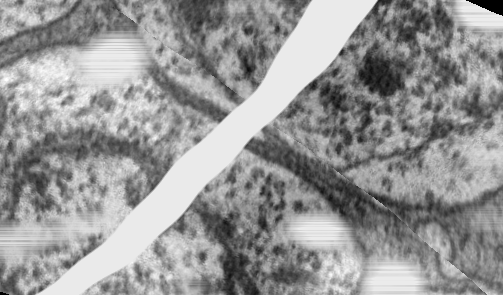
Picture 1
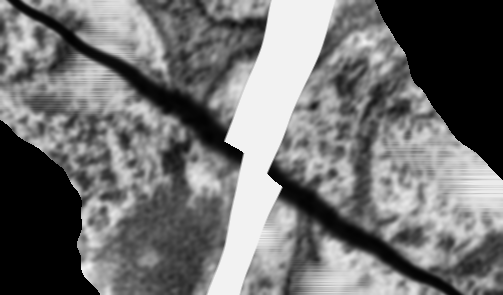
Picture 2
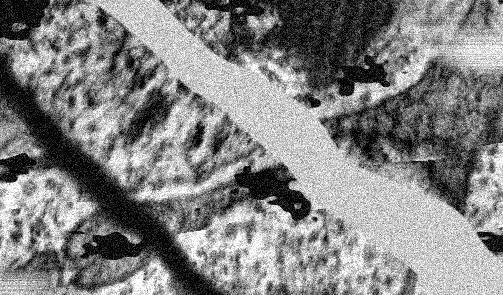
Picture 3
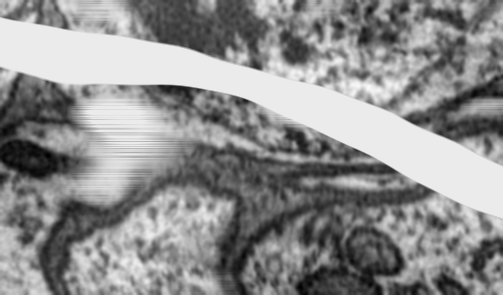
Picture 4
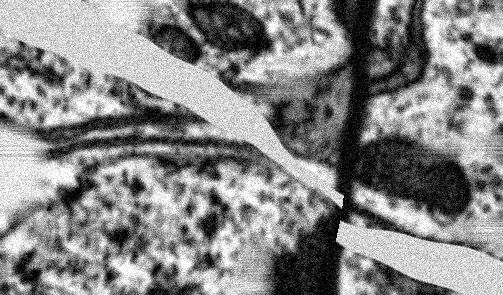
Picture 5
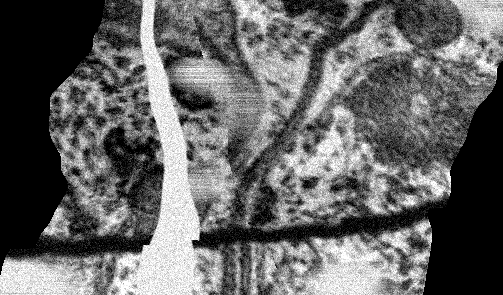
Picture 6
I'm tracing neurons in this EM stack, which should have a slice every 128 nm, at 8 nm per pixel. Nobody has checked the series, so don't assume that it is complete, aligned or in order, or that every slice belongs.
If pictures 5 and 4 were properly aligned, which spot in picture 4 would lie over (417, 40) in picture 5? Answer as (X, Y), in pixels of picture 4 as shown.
(76, 292)

